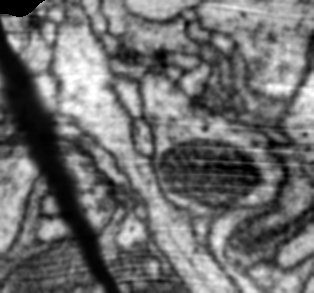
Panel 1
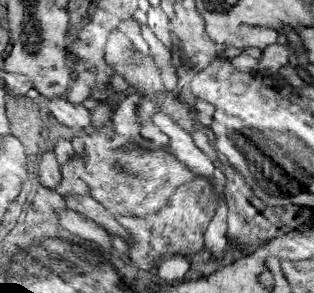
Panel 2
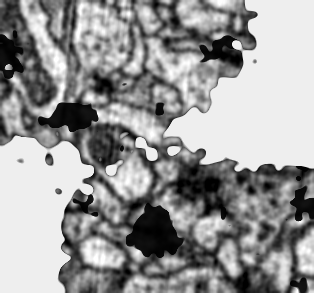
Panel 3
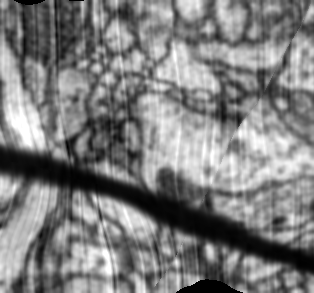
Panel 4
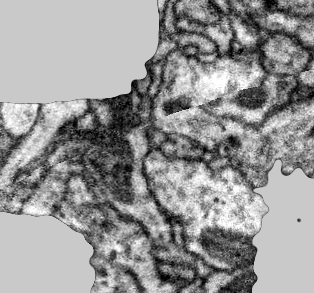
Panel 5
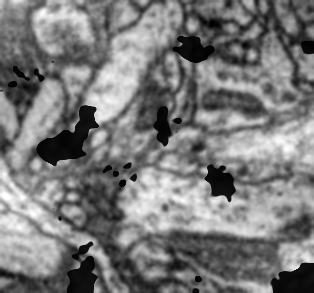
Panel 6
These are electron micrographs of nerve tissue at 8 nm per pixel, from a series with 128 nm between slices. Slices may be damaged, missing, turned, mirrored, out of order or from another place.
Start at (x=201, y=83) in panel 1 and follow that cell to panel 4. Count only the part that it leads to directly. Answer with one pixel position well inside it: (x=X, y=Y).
(x=248, y=83)

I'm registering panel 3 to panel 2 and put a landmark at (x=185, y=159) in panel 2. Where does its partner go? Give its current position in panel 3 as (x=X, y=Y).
(x=166, y=165)

